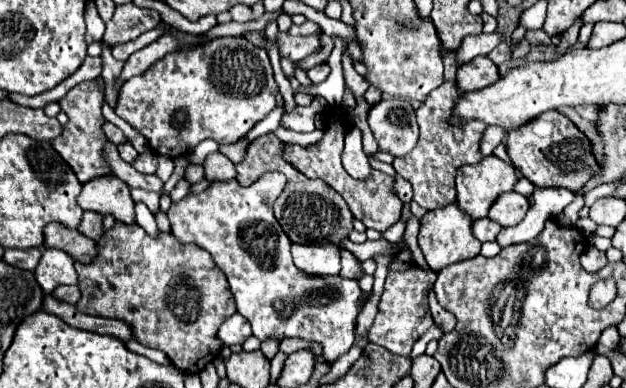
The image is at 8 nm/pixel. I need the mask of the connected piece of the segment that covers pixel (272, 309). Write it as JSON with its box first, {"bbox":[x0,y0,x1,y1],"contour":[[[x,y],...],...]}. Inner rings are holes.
{"bbox":[168,172,362,364],"contour":[[[268,172],[262,180],[248,188],[242,188],[236,180],[226,184],[210,184],[204,192],[192,196],[188,194],[180,202],[172,204],[168,218],[172,222],[172,234],[180,244],[198,244],[202,250],[210,252],[216,266],[226,274],[230,290],[236,300],[238,312],[250,322],[252,334],[258,340],[284,340],[284,338],[304,338],[316,340],[324,346],[324,356],[332,364],[338,356],[346,354],[354,342],[354,320],[362,310],[362,292],[356,280],[340,276],[306,276],[298,270],[290,256],[290,238],[282,232],[280,224],[272,214],[272,204],[284,188],[286,178],[280,172]]]}

